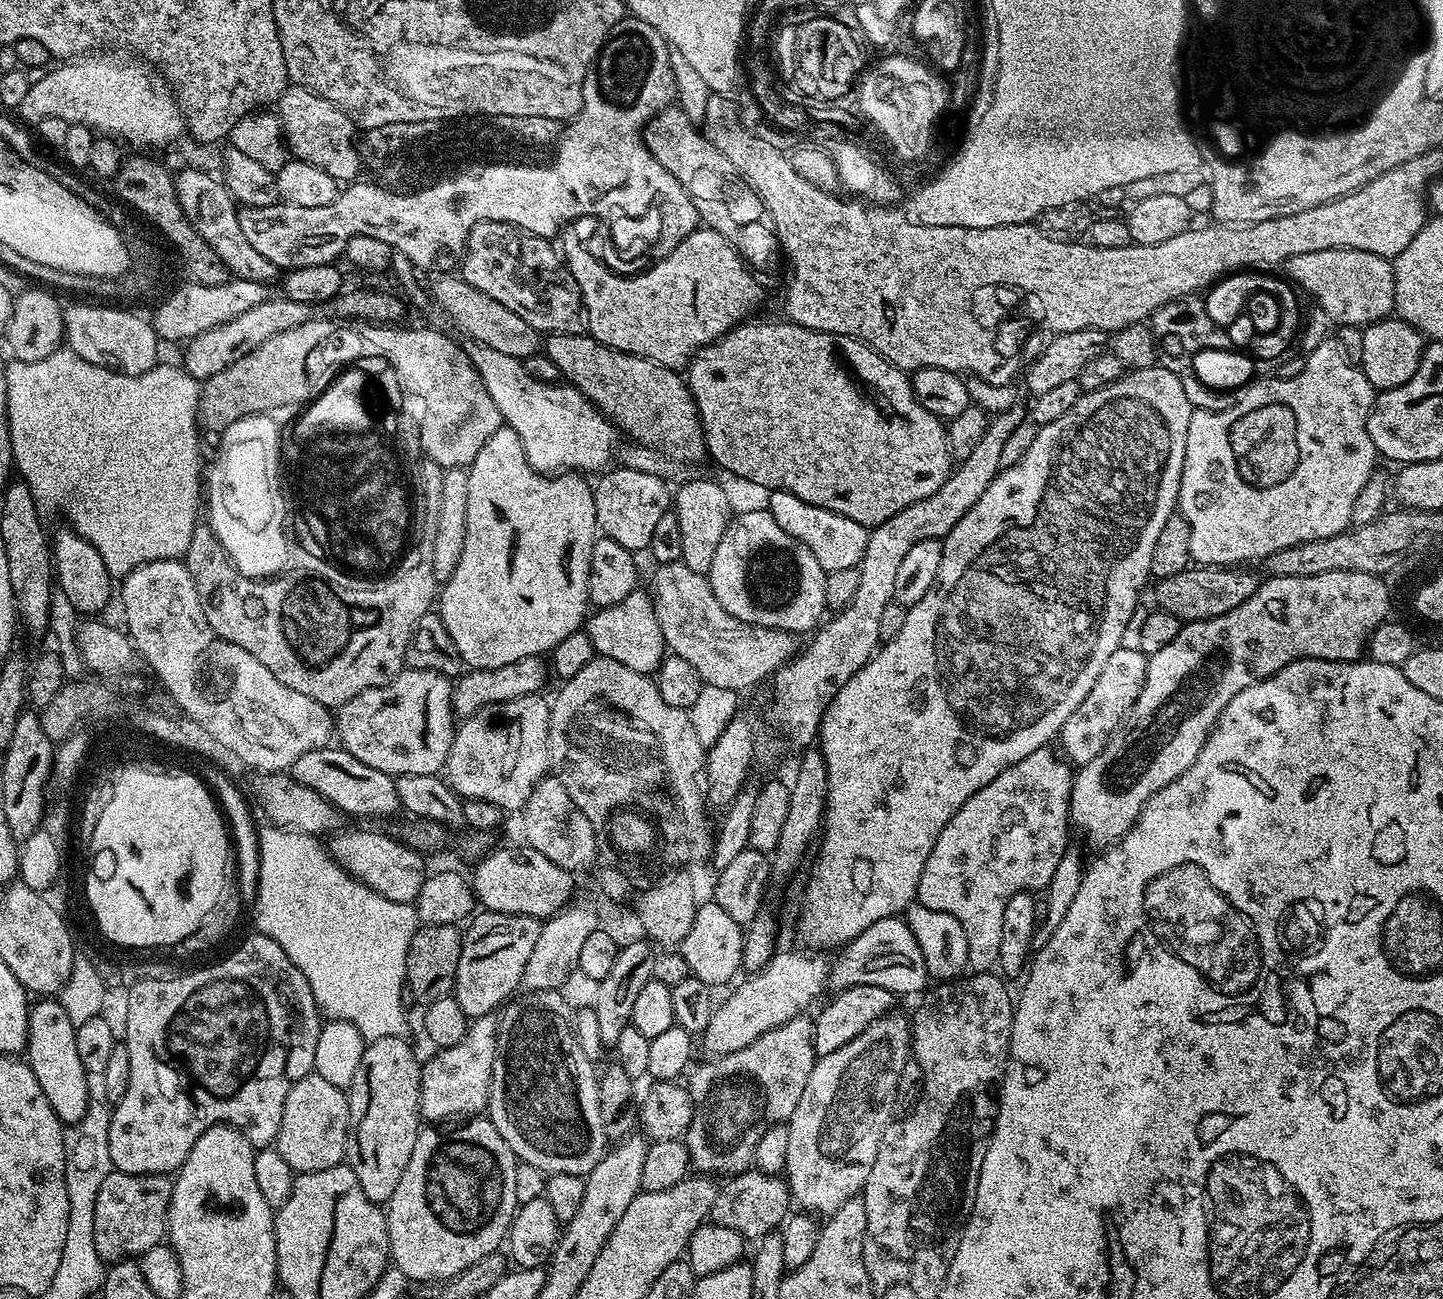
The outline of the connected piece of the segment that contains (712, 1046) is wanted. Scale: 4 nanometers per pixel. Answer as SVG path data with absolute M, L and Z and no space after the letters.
M777 951L761 972L751 973L744 978L748 980L741 979L731 989L733 992L712 1009L710 1022L702 1033L704 1048L708 1054L717 1057L740 1050L762 1034L766 1034L771 1028L782 1026L794 1017L807 1013L812 1000L818 999L823 992L826 992L830 967L829 957L824 957L827 955L808 955L812 956L798 952Z

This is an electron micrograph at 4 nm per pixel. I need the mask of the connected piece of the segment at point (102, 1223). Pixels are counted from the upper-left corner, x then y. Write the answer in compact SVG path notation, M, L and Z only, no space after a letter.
M115 1170L108 1175L106 1182L102 1182L102 1190L98 1190L98 1202L94 1202L94 1246L103 1260L106 1262L115 1262L129 1258L139 1258L143 1256L146 1250L150 1250L150 1246L159 1244L165 1239L168 1230L168 1207L172 1201L172 1185L173 1181L169 1179L167 1175L135 1176L134 1174L126 1174L125 1172L118 1172Z

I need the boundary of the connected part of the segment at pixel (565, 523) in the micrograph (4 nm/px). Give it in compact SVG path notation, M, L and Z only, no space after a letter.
M501 426L478 450L478 458L468 468L468 497L466 498L466 546L462 546L462 558L458 562L458 570L443 585L438 596L438 611L450 638L456 647L456 656L468 663L469 669L497 668L509 662L518 662L518 658L527 656L544 656L551 653L564 638L581 631L590 612L588 602L588 583L590 582L590 558L594 550L594 542L598 539L596 511L594 510L593 485L587 484L580 474L545 474L535 472L524 456L524 447L514 434L514 430Z

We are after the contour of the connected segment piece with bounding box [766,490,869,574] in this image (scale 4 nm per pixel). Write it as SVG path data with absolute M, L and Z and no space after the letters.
M772 490L767 493L768 504L766 511L790 534L790 538L797 540L814 558L818 558L818 566L822 566L825 574L834 570L850 570L859 565L864 557L869 529L864 528L854 518L846 518L837 512L826 510L822 506L814 506L810 502L802 502L798 494Z

